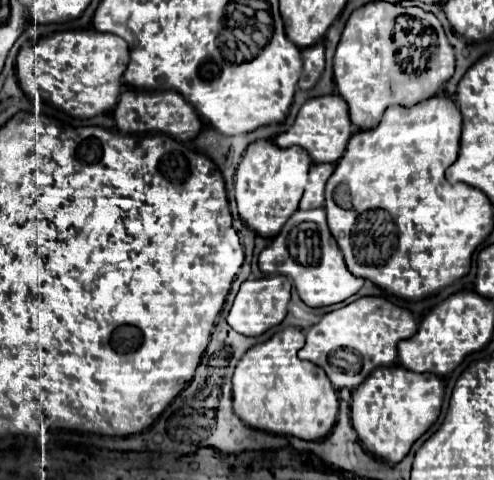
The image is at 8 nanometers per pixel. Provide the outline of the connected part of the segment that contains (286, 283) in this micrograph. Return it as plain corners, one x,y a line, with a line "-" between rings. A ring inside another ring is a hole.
275,274
271,278
259,278
259,280
245,280
235,296
235,302
229,310
227,322
233,330
237,330
243,336
259,336
265,330
281,324
281,320
287,314
287,304
291,298
291,280
287,276

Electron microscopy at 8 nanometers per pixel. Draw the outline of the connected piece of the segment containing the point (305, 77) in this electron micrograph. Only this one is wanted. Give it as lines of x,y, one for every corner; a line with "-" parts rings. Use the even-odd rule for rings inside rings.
319,42
315,46
303,48
301,56
303,56
303,74
299,80
299,88
309,90
317,84
319,76
325,70
325,46

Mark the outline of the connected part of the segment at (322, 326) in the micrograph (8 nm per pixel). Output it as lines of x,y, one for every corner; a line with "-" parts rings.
365,296
325,314
319,324
311,326
307,342
299,350
299,358
321,366
335,390
357,388
375,368
393,364
397,358
397,342
413,336
415,332
417,322
409,310
395,306
385,298

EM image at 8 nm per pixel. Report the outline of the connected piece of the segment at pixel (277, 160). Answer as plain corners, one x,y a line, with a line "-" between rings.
257,140
249,144
235,172
235,199
240,219
259,236
275,238
299,206
309,166
311,158
301,146
283,150
271,140

